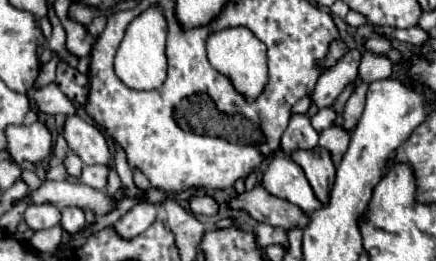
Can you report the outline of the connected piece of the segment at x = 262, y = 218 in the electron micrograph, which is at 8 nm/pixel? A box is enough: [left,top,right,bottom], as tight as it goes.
[229,186,309,232]

